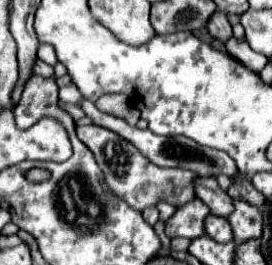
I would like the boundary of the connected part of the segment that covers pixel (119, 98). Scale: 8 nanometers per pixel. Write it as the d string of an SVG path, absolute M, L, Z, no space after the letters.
M103 95L101 99L95 101L97 107L101 107L105 113L111 113L115 117L125 119L129 125L135 125L139 121L139 113L135 113L135 109L129 105L127 97L123 95Z

